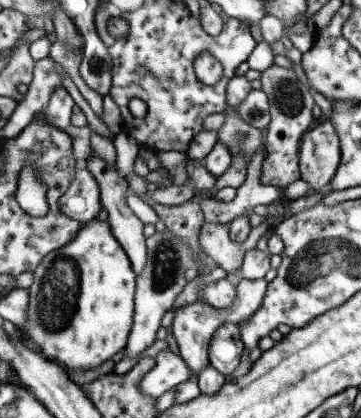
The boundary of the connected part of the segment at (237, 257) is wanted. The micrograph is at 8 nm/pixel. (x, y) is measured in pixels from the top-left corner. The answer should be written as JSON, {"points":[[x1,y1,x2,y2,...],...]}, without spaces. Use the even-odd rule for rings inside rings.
{"points":[[267,213,258,226,250,227,247,237,241,243,229,239,227,225,203,221,197,235,199,248,226,274,237,273,242,265,244,253,255,248,259,237,270,227,267,223,267,218,270,217]]}

